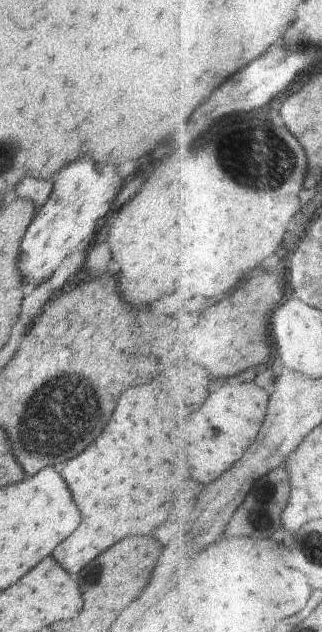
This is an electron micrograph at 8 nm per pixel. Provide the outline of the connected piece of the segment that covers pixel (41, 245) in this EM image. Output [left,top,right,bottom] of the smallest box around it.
[18,160,124,285]

